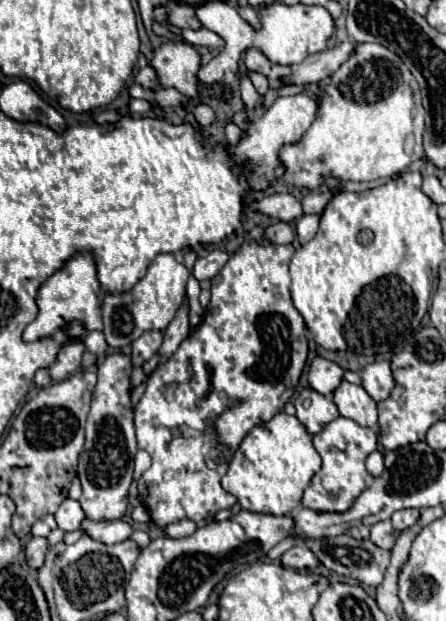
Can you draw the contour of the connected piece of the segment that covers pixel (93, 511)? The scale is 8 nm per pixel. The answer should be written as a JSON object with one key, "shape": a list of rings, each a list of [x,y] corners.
{"shape":[[[120,353],[108,355],[98,367],[98,383],[86,421],[86,443],[78,463],[78,477],[82,481],[82,497],[78,501],[86,517],[94,521],[120,519],[128,507],[128,487],[132,483],[134,455],[138,451],[130,405],[130,373],[130,357]]]}

